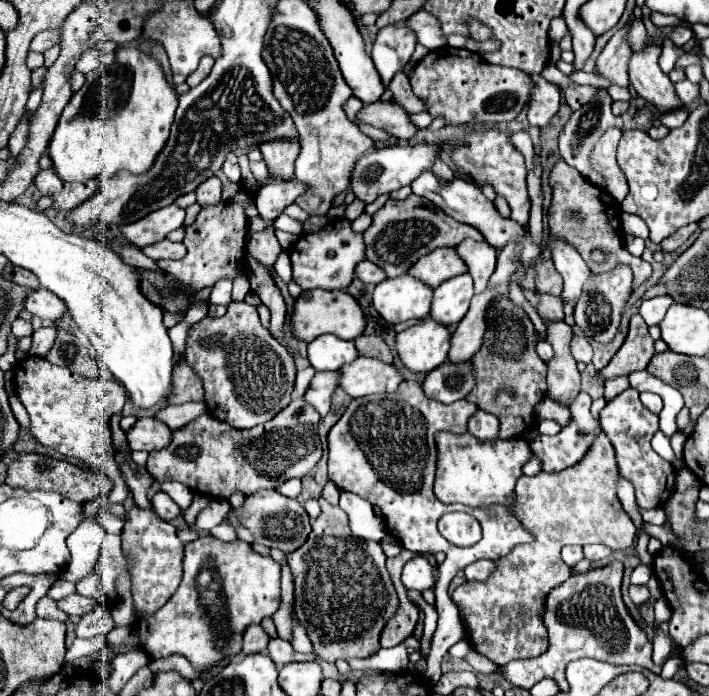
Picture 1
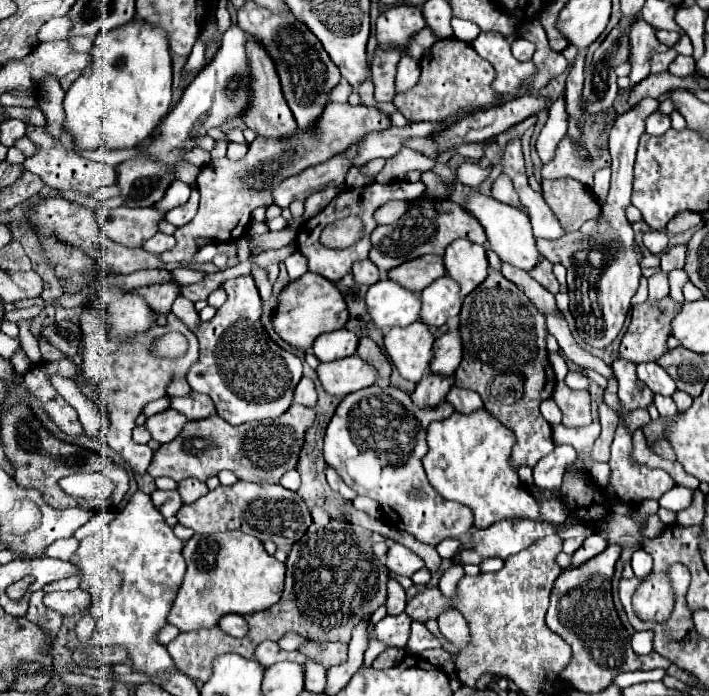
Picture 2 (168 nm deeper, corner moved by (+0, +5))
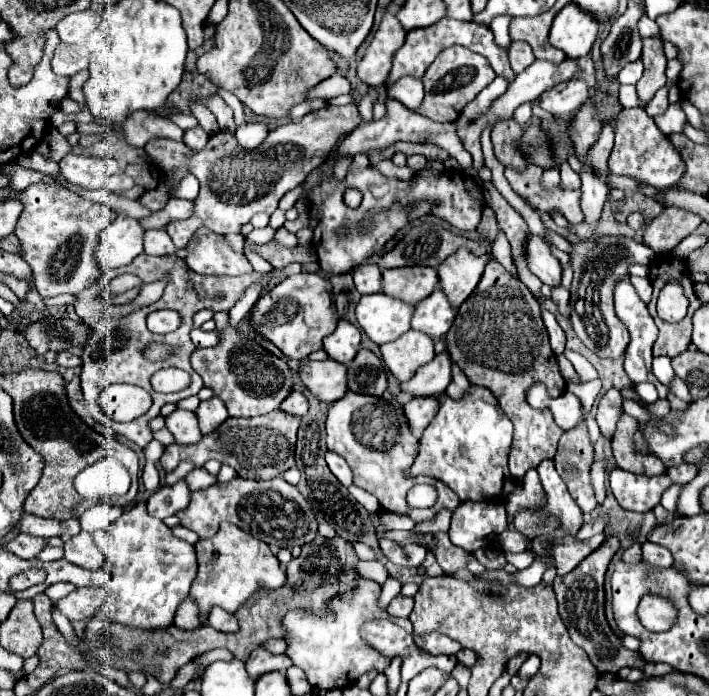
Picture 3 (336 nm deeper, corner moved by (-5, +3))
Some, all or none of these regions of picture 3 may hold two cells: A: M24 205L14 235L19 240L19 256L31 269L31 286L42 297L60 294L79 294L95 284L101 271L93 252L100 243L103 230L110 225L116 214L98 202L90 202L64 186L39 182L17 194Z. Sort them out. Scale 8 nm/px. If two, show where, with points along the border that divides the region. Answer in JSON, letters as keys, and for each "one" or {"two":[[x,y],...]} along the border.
{"A":"one"}

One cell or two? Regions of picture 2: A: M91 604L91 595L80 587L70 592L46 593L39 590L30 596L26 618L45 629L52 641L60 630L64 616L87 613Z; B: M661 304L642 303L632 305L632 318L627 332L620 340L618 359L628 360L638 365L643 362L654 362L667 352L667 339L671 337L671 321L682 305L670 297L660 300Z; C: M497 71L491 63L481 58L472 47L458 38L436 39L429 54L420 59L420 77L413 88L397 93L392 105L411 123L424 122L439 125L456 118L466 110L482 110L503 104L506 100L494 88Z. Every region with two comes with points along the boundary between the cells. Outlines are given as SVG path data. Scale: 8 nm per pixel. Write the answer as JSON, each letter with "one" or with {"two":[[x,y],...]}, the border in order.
{"A":{"two":[[46,593],[42,601],[63,616]]},"B":"one","C":"one"}

